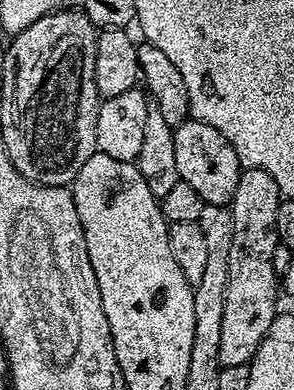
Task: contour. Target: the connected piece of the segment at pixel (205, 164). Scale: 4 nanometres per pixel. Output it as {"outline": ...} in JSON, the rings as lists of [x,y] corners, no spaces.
{"outline":[[[189,119],[175,126],[174,159],[178,163],[180,180],[194,187],[209,206],[224,207],[231,202],[238,187],[242,166],[231,141],[226,140],[223,133],[216,130],[215,125]]]}

